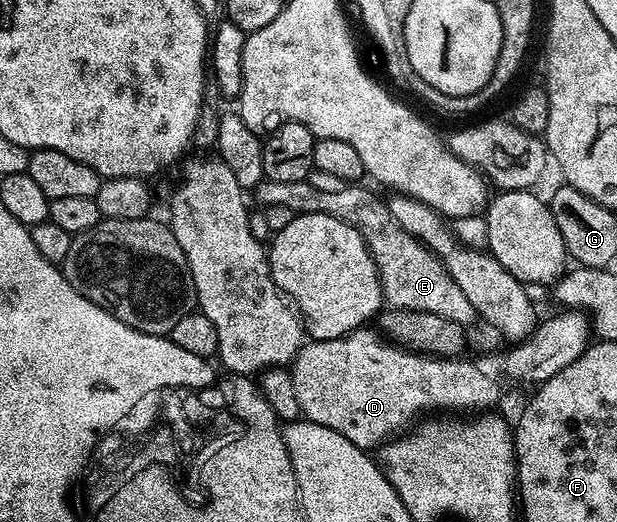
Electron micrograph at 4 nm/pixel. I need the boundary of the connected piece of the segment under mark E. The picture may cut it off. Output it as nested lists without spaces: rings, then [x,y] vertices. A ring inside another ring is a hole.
[[[267,179],[254,188],[253,195],[263,202],[260,204],[264,208],[289,205],[289,209],[301,215],[325,213],[329,217],[337,217],[353,225],[353,229],[361,233],[373,257],[381,281],[383,298],[388,308],[424,311],[464,325],[476,322],[477,316],[473,305],[469,305],[465,293],[457,289],[457,281],[453,281],[442,259],[430,247],[420,243],[414,235],[398,227],[391,216],[391,210],[387,208],[382,198],[379,200],[373,192],[359,186],[363,185],[349,185],[337,193],[325,193],[322,189],[313,189],[313,185],[309,185],[306,181],[286,183]]]

